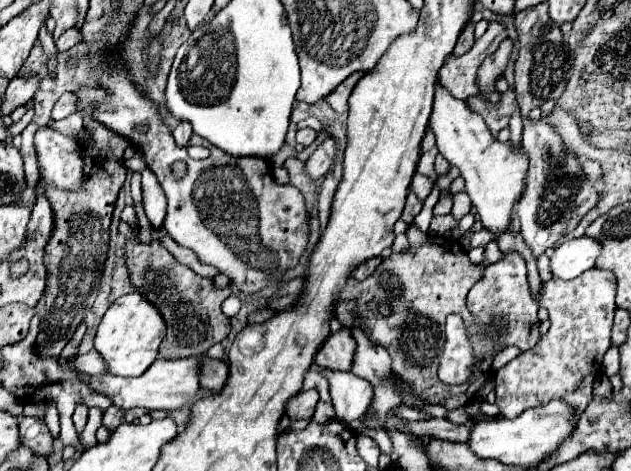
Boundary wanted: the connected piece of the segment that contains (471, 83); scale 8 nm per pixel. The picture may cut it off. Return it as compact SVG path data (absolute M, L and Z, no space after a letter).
M491 22L487 32L473 44L473 48L463 58L455 58L453 54L451 58L447 58L447 62L443 64L443 70L439 72L439 84L447 88L447 92L457 100L465 100L469 96L483 96L483 92L477 86L477 70L481 62L489 54L493 54L493 50L505 38L507 38L507 32L503 24Z

